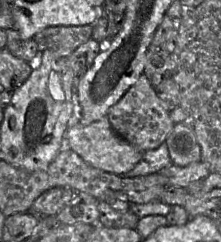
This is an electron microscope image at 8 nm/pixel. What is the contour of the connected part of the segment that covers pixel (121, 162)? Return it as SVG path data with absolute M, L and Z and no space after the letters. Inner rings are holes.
M107 117L89 125L79 122L69 126L65 134L65 142L65 147L72 149L92 167L116 175L124 175L132 170L144 153L120 138L112 129Z

